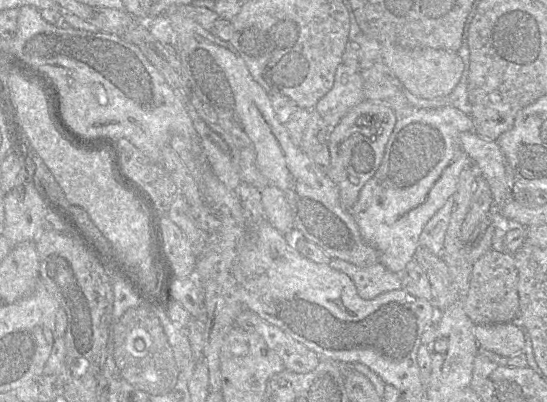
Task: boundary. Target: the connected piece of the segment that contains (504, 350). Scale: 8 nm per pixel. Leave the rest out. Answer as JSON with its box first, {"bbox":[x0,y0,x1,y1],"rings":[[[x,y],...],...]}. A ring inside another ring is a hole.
{"bbox":[474,322,524,358],"rings":[[[511,322],[475,325],[474,335],[479,347],[500,356],[510,358],[524,353],[524,333]]]}

